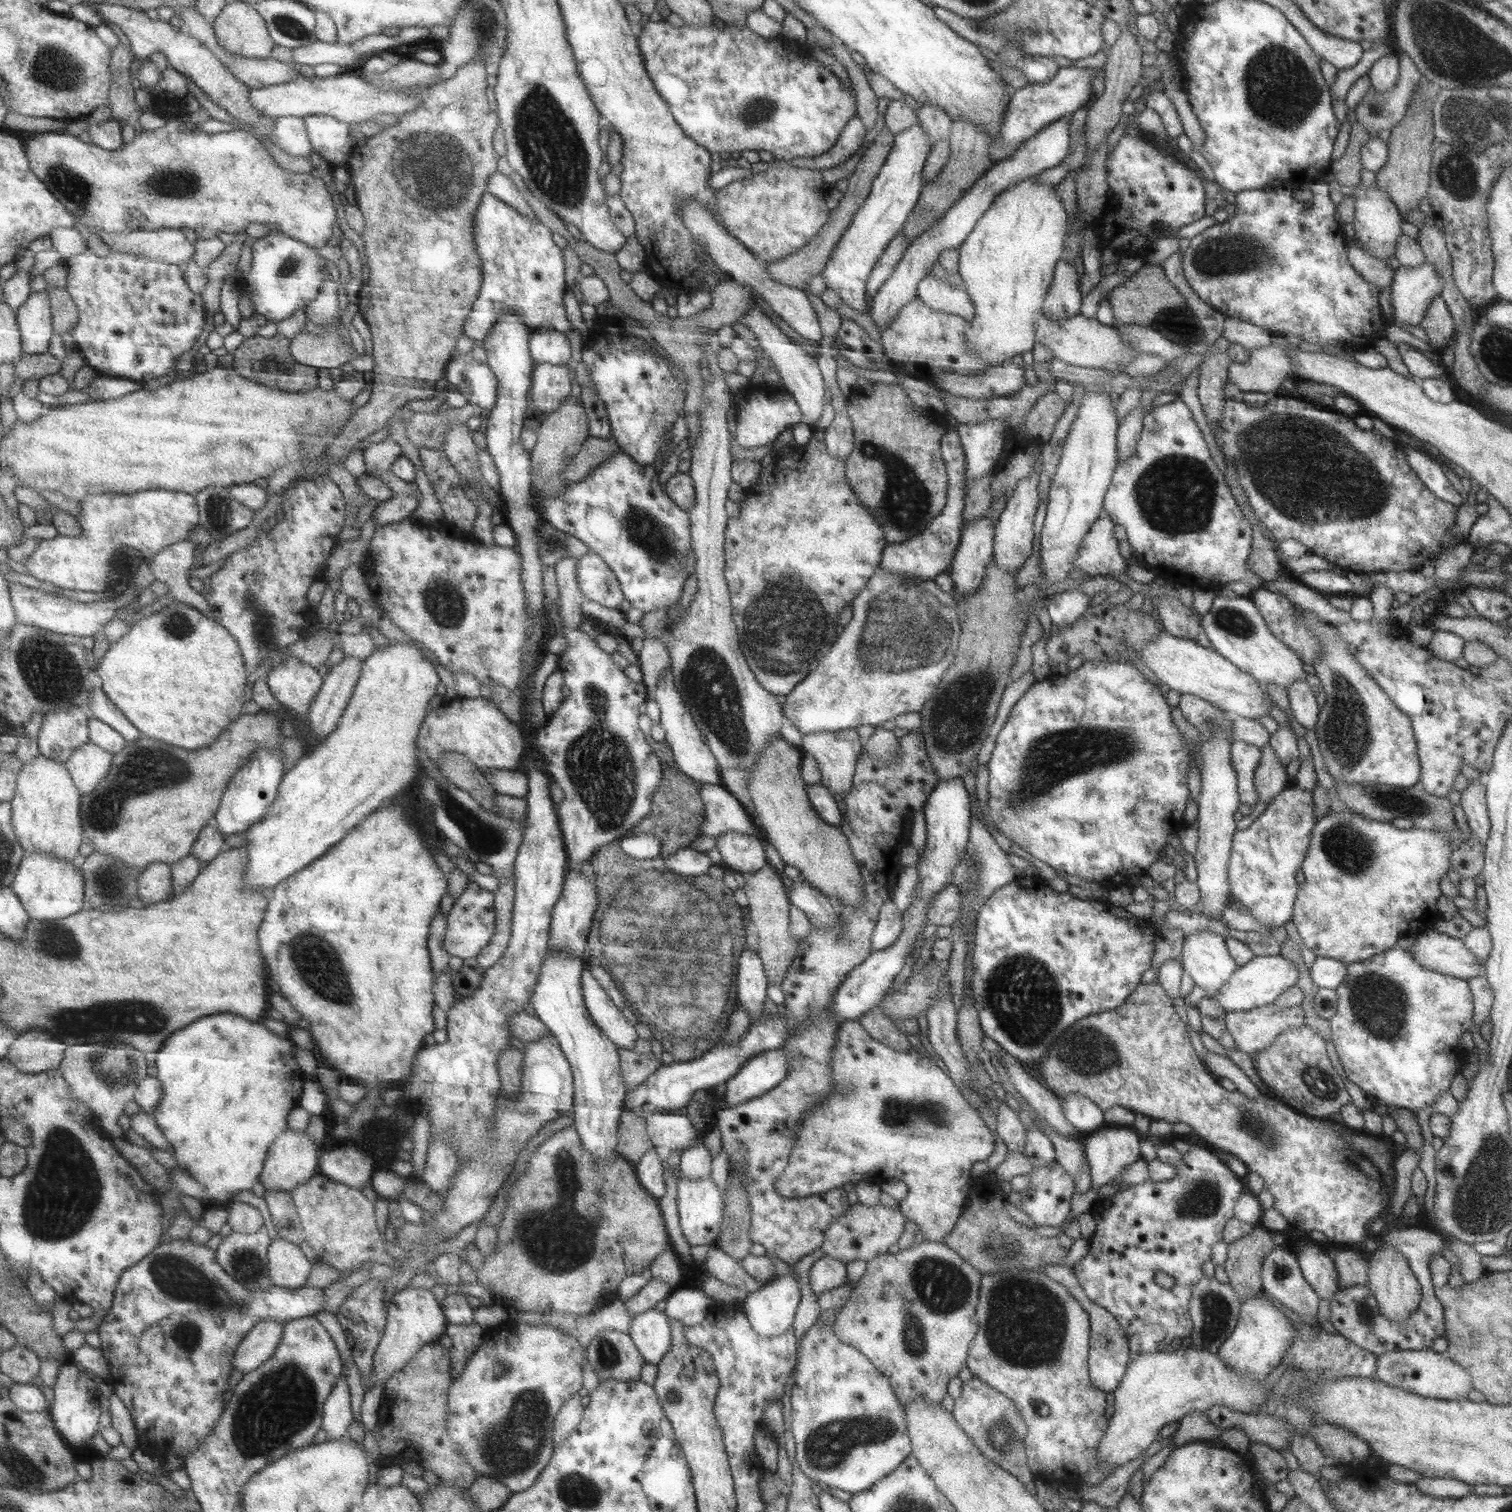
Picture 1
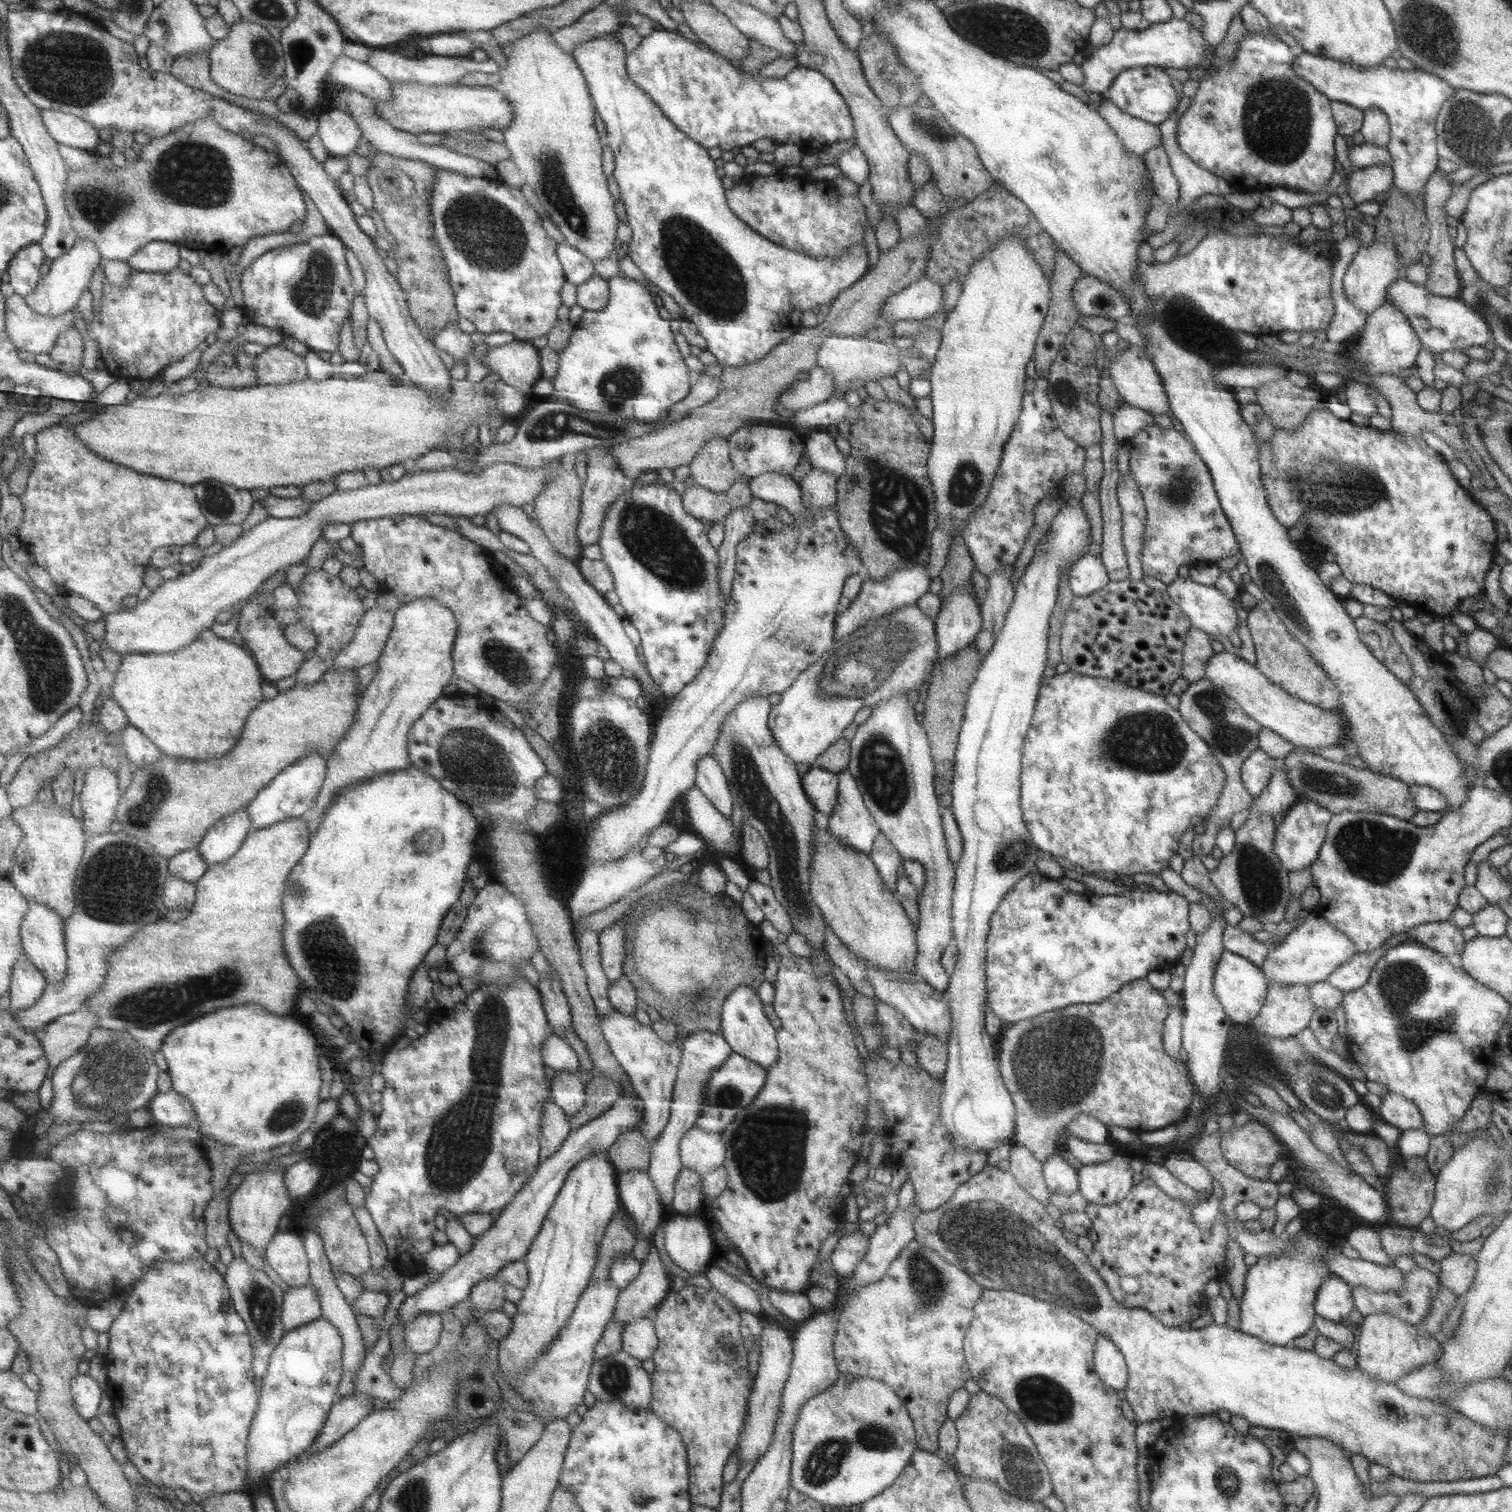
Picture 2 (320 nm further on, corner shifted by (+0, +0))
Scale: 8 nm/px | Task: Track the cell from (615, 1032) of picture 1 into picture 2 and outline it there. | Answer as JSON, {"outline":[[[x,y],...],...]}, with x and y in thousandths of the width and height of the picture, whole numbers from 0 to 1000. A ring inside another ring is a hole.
{"outline":[[[406,669],[399,672],[397,675],[399,687],[403,691],[405,697],[407,699],[413,709],[417,713],[421,725],[425,728],[426,735],[425,751],[431,757],[440,746],[445,728],[445,721],[451,700],[451,694],[446,690],[438,688],[430,679],[427,679],[418,671]]]}

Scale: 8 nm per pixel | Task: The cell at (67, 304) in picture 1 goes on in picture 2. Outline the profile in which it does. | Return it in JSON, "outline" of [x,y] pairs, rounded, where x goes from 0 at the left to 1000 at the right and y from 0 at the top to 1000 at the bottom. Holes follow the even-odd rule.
{"outline":[[[47,217],[39,224],[37,230],[33,234],[34,243],[37,245],[50,249],[56,247],[57,224],[50,217]]]}

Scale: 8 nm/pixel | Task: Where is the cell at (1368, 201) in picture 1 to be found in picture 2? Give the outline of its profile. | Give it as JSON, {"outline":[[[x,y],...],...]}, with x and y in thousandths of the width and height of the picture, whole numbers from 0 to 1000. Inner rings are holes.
{"outline":[[[918,159],[918,161],[908,160],[906,163],[901,162],[894,171],[888,183],[888,192],[890,197],[897,204],[902,208],[907,208],[917,199],[917,193],[921,187],[927,184],[926,167]]]}

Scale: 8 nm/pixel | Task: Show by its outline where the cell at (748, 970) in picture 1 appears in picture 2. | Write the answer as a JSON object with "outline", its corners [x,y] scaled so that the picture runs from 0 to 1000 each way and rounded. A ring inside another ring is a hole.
{"outline":[[[489,652],[485,655],[477,665],[477,683],[485,696],[502,704],[508,708],[515,699],[514,682],[505,670],[505,664],[501,656],[495,652]]]}

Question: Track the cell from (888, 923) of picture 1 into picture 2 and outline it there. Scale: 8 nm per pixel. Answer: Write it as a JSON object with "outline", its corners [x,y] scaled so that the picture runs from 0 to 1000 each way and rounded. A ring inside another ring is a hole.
{"outline":[[[583,550],[579,552],[577,557],[577,563],[575,567],[578,569],[582,579],[585,581],[587,587],[593,593],[594,574],[597,569],[597,566],[592,562],[591,558],[586,554]]]}

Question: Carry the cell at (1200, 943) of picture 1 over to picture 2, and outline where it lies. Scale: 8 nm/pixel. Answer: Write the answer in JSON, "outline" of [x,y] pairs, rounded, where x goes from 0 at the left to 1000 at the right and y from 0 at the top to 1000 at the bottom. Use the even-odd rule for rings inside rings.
{"outline":[[[813,628],[808,630],[803,644],[803,655],[813,675],[821,679],[829,675],[837,665],[839,651],[834,640]]]}

